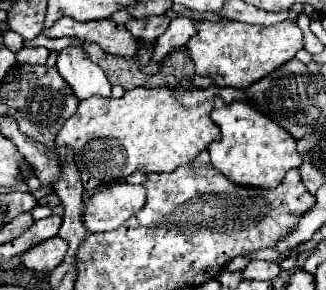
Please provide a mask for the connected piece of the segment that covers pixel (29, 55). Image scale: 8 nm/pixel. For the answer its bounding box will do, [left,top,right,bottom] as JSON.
[16,47,48,65]

